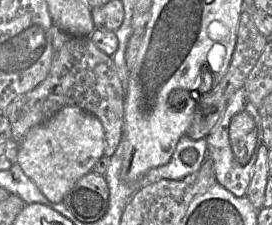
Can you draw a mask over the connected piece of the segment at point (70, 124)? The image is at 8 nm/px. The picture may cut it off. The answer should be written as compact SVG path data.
M65 106L48 121L33 127L26 134L18 145L16 163L49 201L60 203L73 185L89 173L103 155L104 131L100 120L77 106Z

